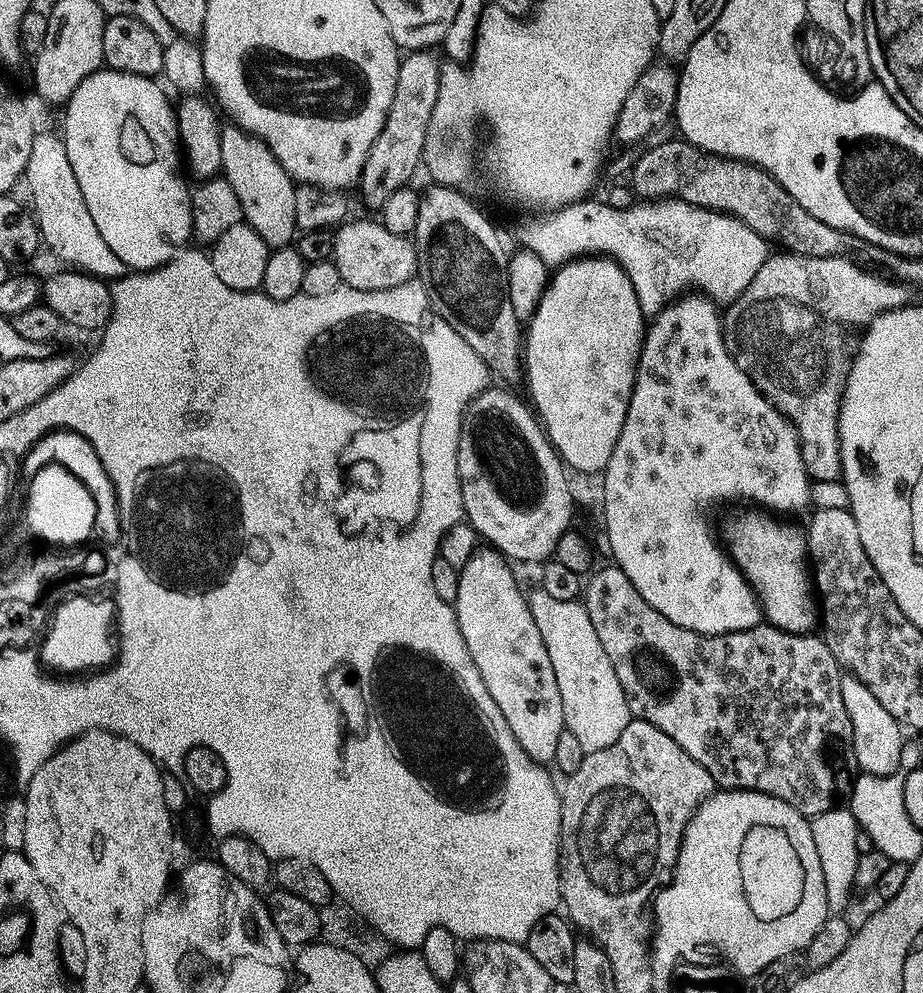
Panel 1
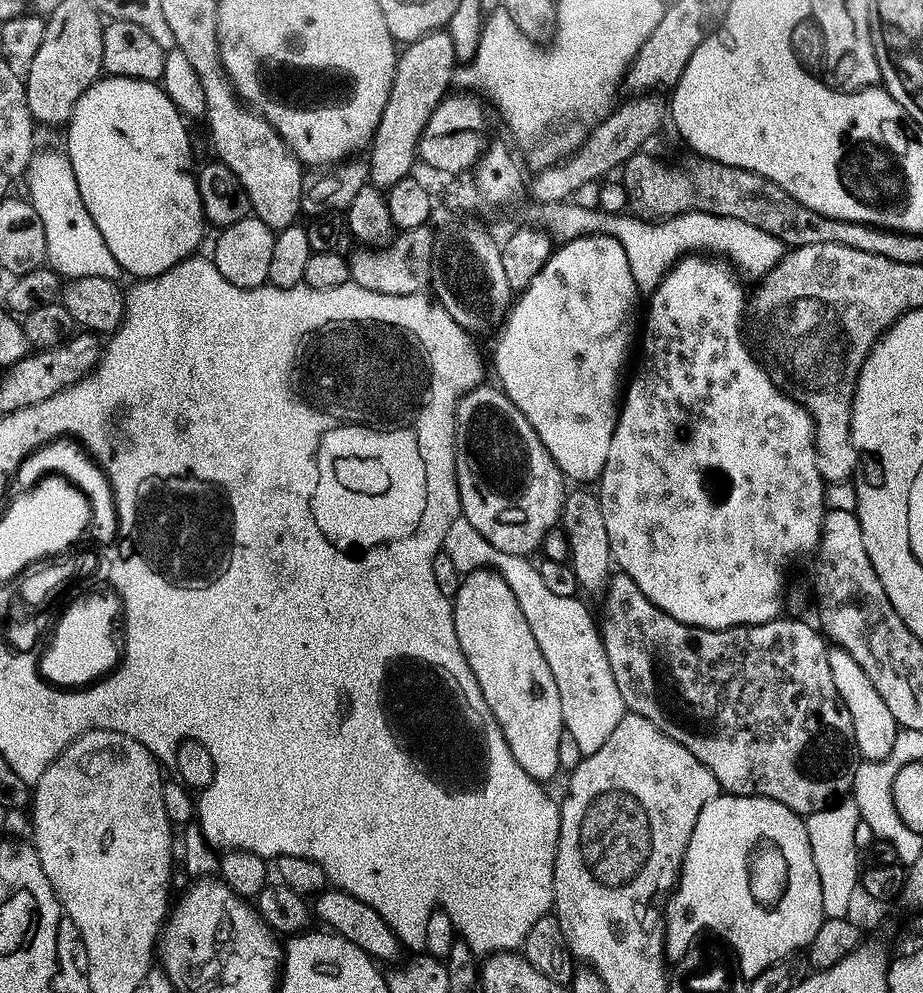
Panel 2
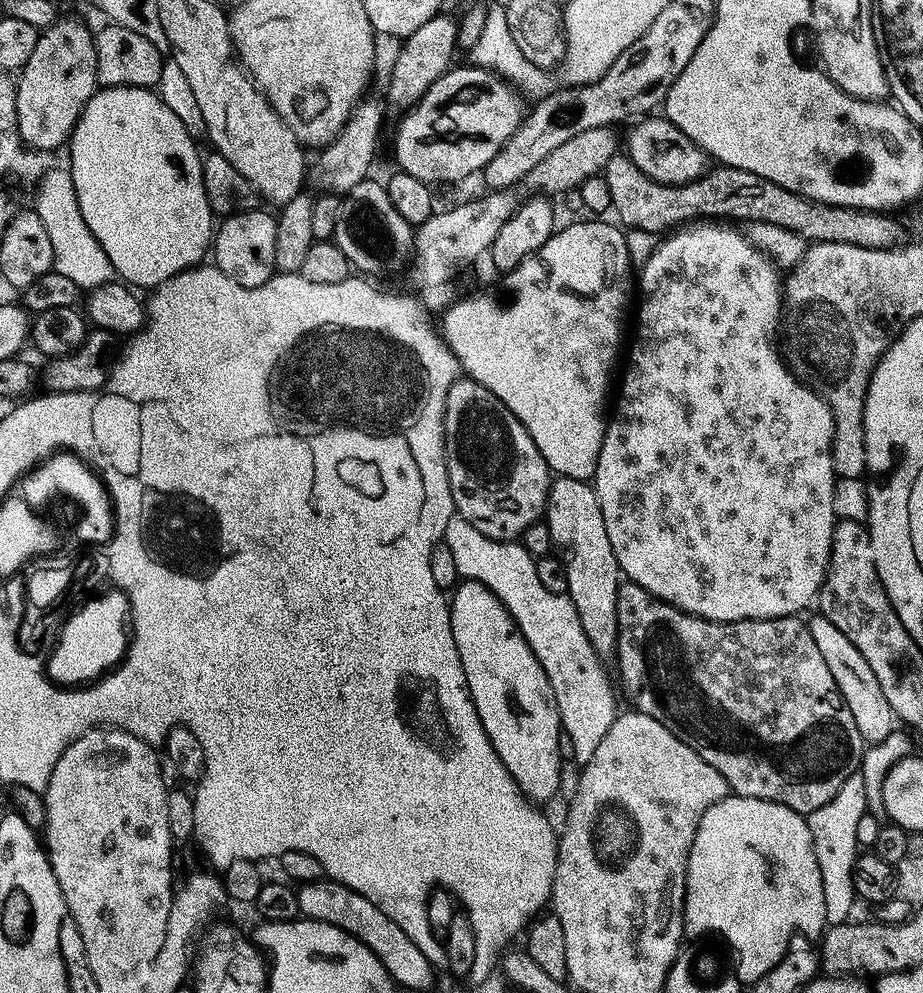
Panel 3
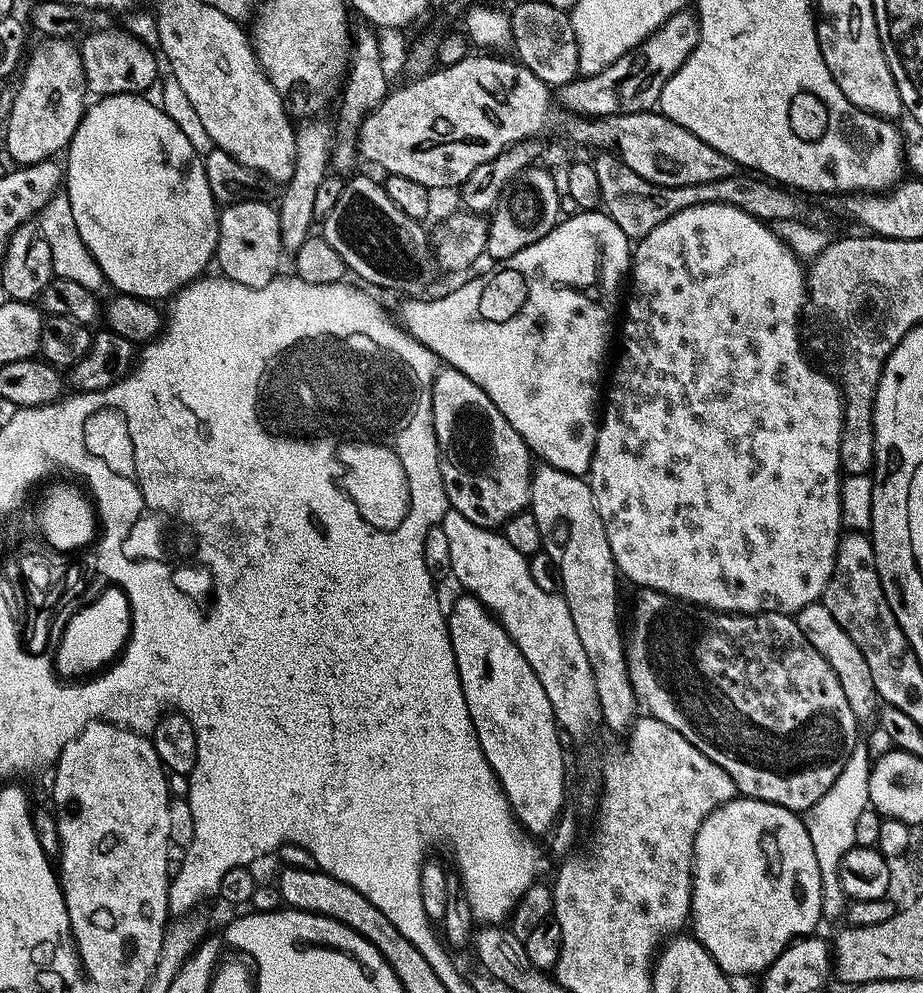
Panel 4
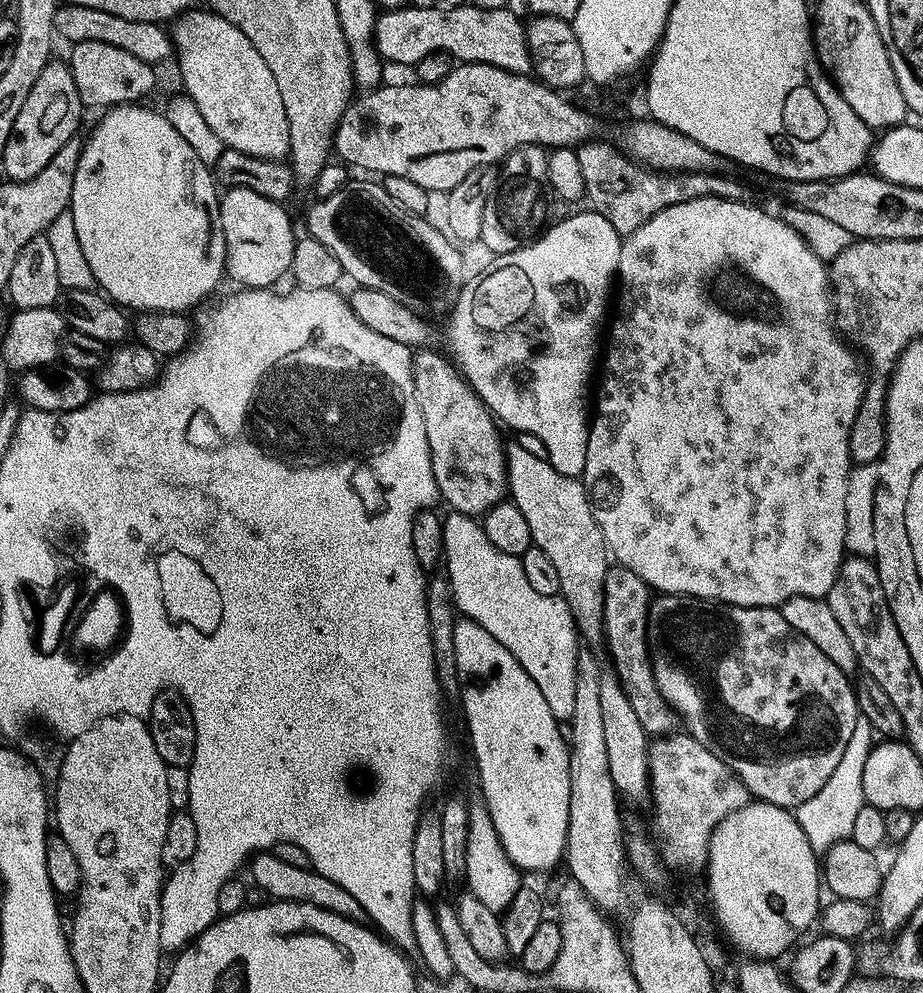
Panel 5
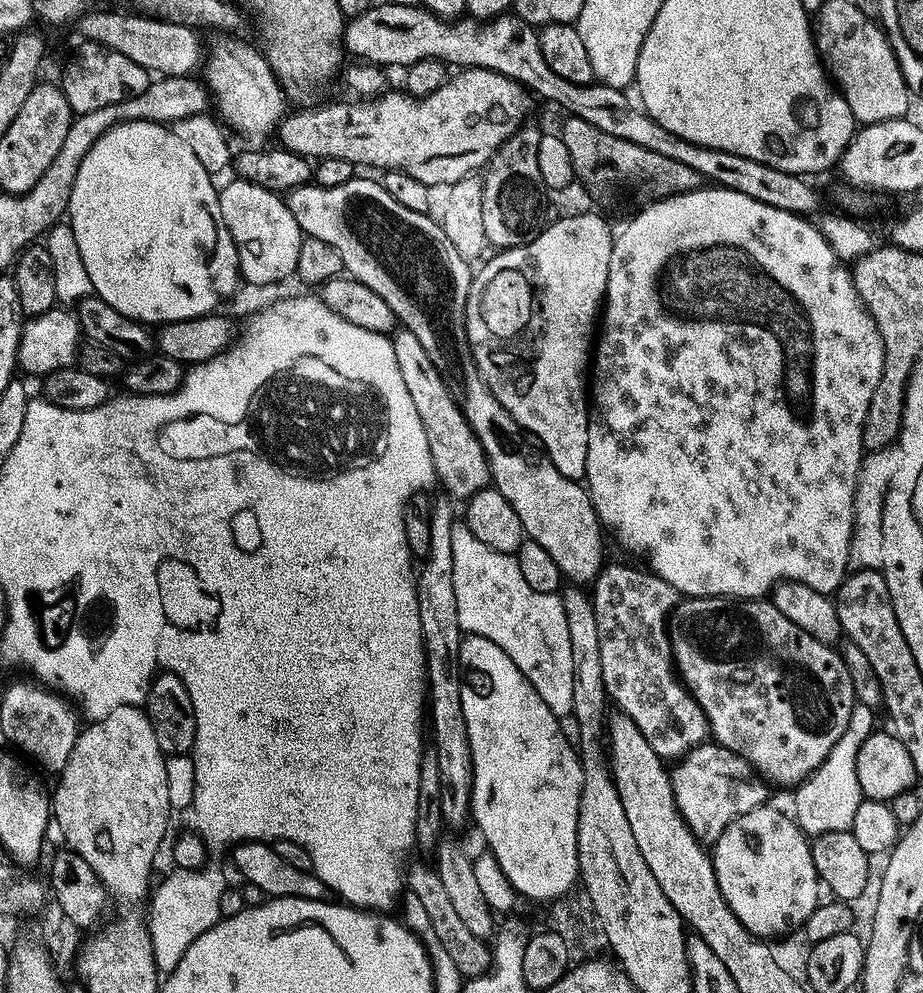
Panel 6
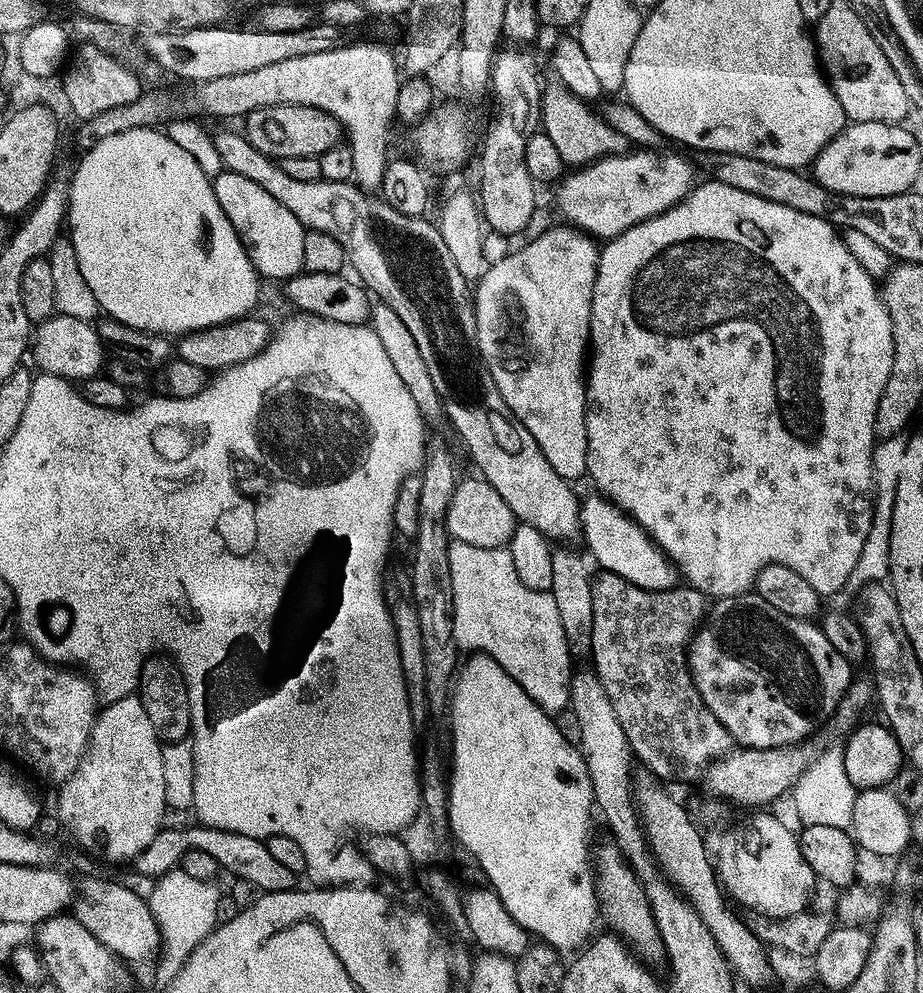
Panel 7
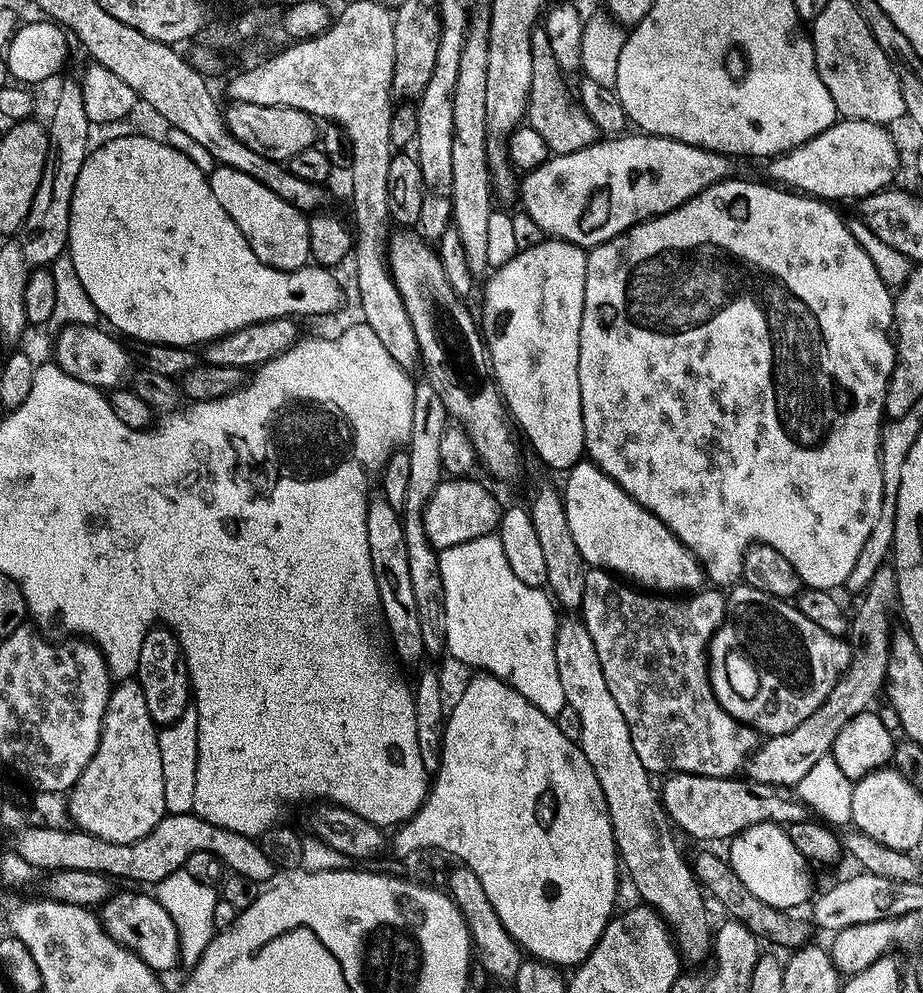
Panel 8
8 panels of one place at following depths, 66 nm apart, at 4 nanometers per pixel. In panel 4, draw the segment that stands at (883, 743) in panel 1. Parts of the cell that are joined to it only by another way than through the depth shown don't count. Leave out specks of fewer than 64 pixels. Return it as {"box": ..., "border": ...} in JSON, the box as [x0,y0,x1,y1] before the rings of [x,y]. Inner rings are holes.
{"box":[794,602,878,721],"border":[[[823,602],[806,606],[802,611],[795,613],[794,619],[798,630],[802,630],[802,634],[806,634],[810,646],[814,646],[814,650],[818,650],[818,654],[822,654],[826,658],[826,662],[830,662],[834,674],[838,674],[838,682],[842,682],[846,702],[850,702],[850,710],[854,710],[857,721],[871,721],[878,711],[874,678],[870,675],[870,666],[866,666],[866,658],[862,658],[862,650],[858,650],[857,644],[851,640],[850,634],[846,634],[846,630],[842,630],[842,626],[838,626],[834,614],[830,614],[830,610],[826,610]]]}

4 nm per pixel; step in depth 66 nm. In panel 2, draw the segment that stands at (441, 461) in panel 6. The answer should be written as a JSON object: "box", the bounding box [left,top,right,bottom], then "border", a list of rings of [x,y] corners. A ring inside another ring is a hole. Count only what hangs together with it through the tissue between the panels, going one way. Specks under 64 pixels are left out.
{"box":[456,382,566,557],"border":[[[487,382],[477,384],[456,401],[456,481],[460,495],[460,515],[466,518],[466,522],[470,522],[470,526],[474,526],[474,530],[478,530],[478,534],[482,534],[482,538],[486,538],[486,542],[490,542],[490,546],[506,554],[531,557],[532,551],[536,552],[541,547],[547,532],[555,529],[560,523],[560,511],[566,495],[566,487],[564,488],[566,477],[558,470],[554,458],[550,458],[546,446],[542,446],[538,434],[534,434],[534,426],[526,422],[526,414],[522,414],[522,410],[518,410],[518,406],[514,406],[514,402],[510,402],[510,398],[506,393],[501,392],[499,387],[489,384]]]}

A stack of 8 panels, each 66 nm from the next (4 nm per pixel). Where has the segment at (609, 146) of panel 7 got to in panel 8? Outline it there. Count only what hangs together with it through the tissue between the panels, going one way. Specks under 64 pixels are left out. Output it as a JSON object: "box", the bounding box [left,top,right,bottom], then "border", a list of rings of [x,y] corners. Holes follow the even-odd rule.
{"box":[526,26,601,155],"border":[[[542,26],[532,29],[532,77],[528,94],[526,124],[538,132],[549,153],[566,155],[582,150],[601,139],[598,126],[588,117],[579,103],[568,101],[568,88],[564,85],[565,76],[550,50],[550,38]]]}

